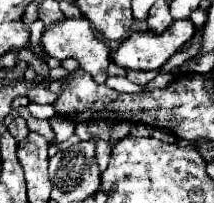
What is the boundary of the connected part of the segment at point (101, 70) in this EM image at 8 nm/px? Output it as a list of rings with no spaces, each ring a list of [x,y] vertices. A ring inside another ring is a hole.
[[[87,18],[63,20],[55,22],[55,26],[47,26],[41,36],[41,44],[49,56],[57,60],[75,58],[97,84],[105,82],[111,52],[107,44],[95,36],[95,30]]]

